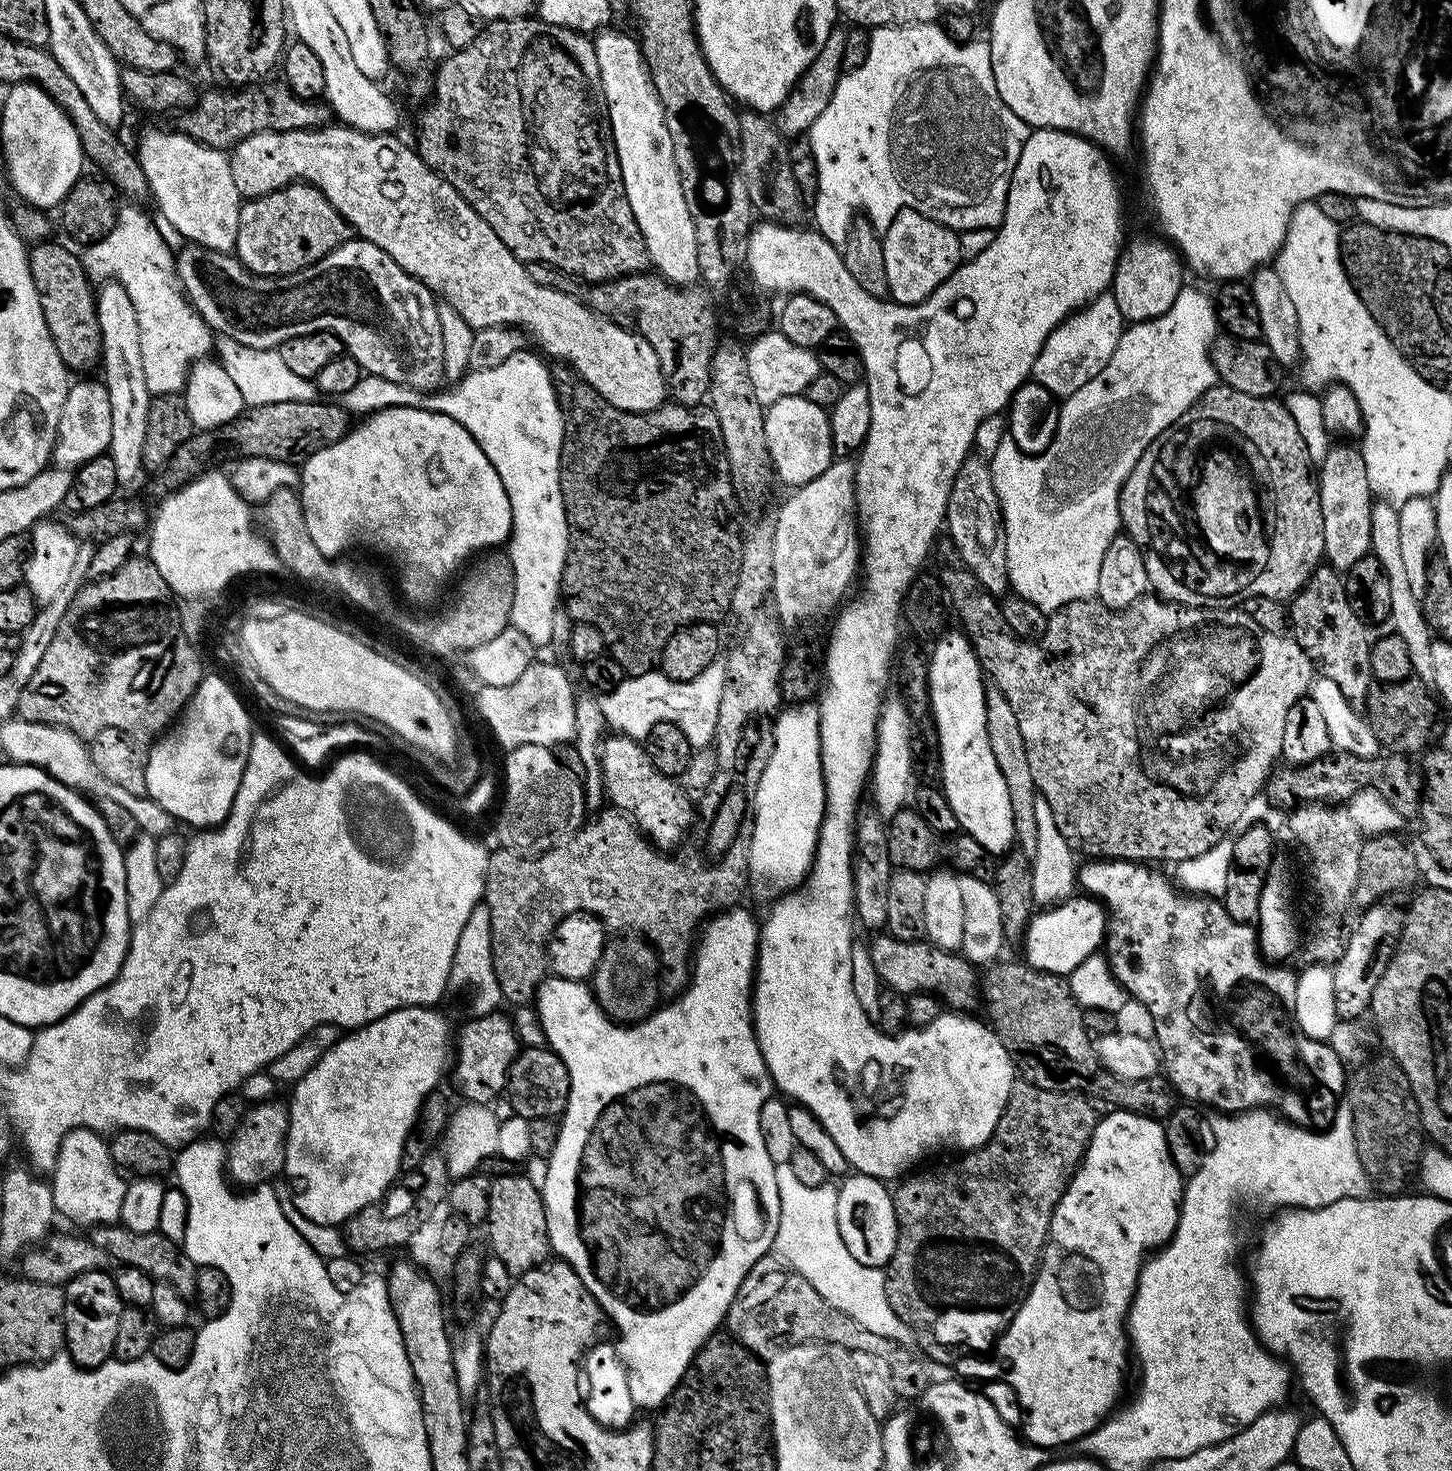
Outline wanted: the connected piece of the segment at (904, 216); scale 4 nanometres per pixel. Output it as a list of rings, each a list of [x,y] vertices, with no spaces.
[[[903,208],[882,234],[882,258],[886,262],[888,296],[897,304],[917,304],[930,298],[930,294],[960,267],[960,237],[916,209]]]

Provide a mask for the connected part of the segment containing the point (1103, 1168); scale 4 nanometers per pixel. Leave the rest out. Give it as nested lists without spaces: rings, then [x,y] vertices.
[[[1112,1110],[1109,1113],[1109,1116],[1101,1115],[1097,1119],[1096,1128],[1092,1131],[1092,1140],[1088,1143],[1088,1148],[1080,1159],[1080,1166],[1073,1174],[1068,1189],[1064,1191],[1054,1210],[1048,1231],[1048,1243],[1044,1245],[1044,1255],[1033,1279],[1032,1289],[1024,1297],[1018,1314],[1014,1314],[1008,1329],[1000,1333],[991,1355],[985,1358],[980,1354],[964,1354],[961,1355],[964,1357],[958,1362],[955,1361],[954,1364],[955,1371],[964,1378],[977,1376],[980,1380],[1005,1380],[1012,1387],[1012,1392],[1016,1395],[1021,1410],[1024,1411],[1023,1439],[1030,1444],[1038,1445],[1039,1448],[1049,1450],[1060,1448],[1063,1444],[1075,1445],[1077,1440],[1081,1440],[1083,1436],[1088,1436],[1093,1430],[1099,1428],[1121,1403],[1121,1401],[1119,1402],[1120,1391],[1124,1388],[1124,1375],[1128,1372],[1128,1360],[1130,1364],[1130,1341],[1126,1331],[1128,1307],[1132,1305],[1132,1295],[1136,1293],[1136,1283],[1146,1257],[1153,1250],[1163,1248],[1171,1240],[1180,1217],[1180,1202],[1184,1194],[1185,1181],[1170,1158],[1170,1150],[1166,1146],[1166,1138],[1164,1137],[1163,1123],[1137,1112]]]

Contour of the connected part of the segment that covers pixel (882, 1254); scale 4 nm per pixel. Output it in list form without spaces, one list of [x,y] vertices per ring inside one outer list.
[[[851,1174],[838,1188],[838,1230],[842,1234],[842,1242],[846,1242],[846,1250],[862,1262],[862,1266],[874,1266],[883,1269],[896,1249],[896,1211],[892,1201],[892,1192],[885,1181],[875,1176]]]

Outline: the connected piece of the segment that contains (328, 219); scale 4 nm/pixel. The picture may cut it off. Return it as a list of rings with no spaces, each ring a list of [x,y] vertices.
[[[287,184],[265,196],[245,199],[238,214],[234,255],[255,276],[289,276],[308,268],[353,239],[352,227],[313,184]]]

